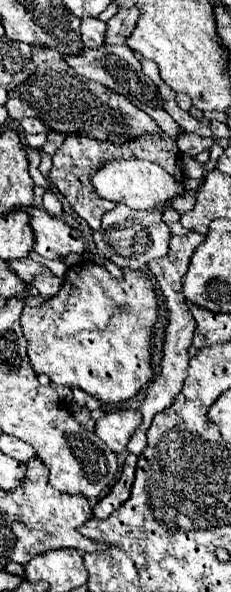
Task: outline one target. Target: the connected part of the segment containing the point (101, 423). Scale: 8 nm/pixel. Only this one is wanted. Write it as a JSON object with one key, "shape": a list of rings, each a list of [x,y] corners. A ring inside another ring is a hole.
{"shape":[[[120,409],[114,413],[106,413],[96,421],[96,435],[114,453],[120,453],[126,449],[126,443],[134,435],[136,427],[140,427],[140,411]]]}

